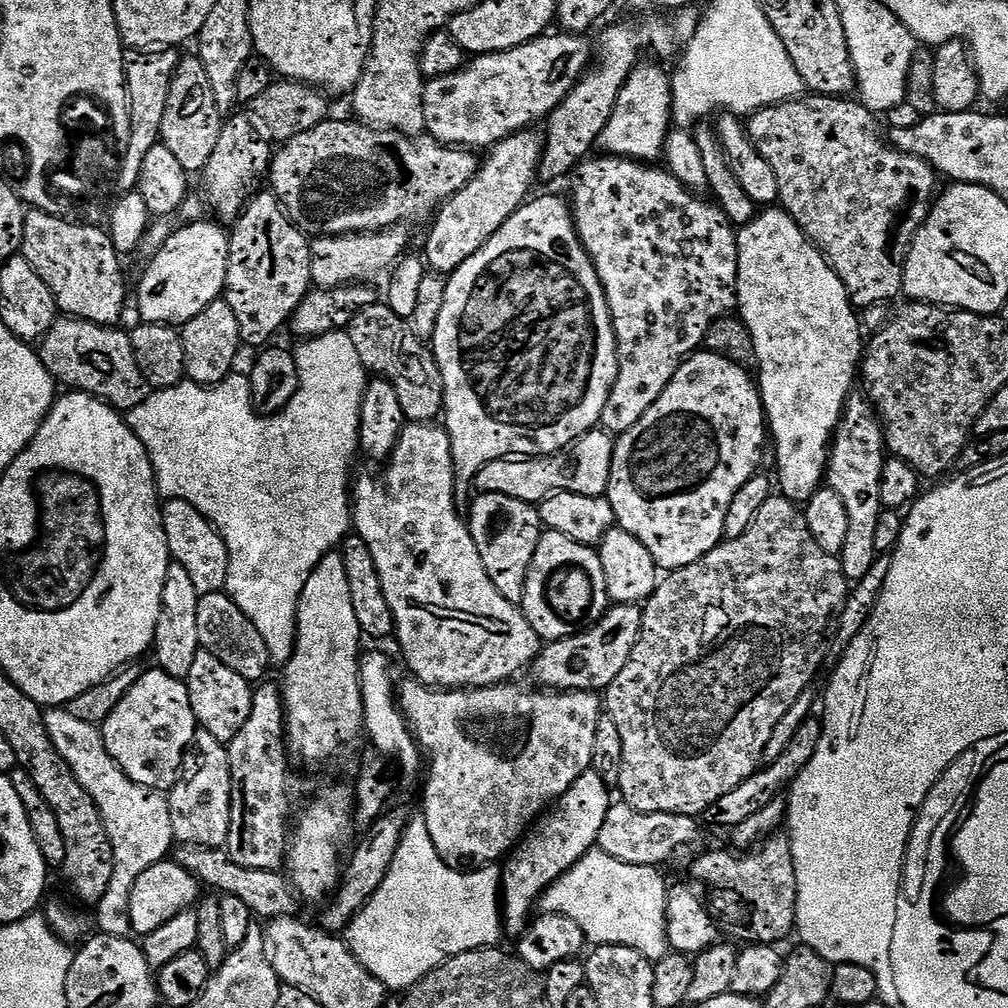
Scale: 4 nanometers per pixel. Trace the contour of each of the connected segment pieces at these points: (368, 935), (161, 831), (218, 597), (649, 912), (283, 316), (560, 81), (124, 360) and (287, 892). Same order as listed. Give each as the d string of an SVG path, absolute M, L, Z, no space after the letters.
M423 818L416 820L409 819L404 826L402 834L402 842L398 846L398 854L394 854L394 862L390 866L390 870L386 874L386 878L382 882L382 886L378 886L378 890L366 902L366 906L348 923L346 929L346 943L348 949L354 954L354 958L358 958L358 962L367 972L374 974L374 978L378 978L378 982L384 984L385 989L389 993L397 992L403 994L408 989L414 987L422 978L426 978L426 974L430 974L438 966L445 964L450 958L454 958L458 954L466 954L470 950L478 950L479 948L491 948L499 945L500 932L502 936L502 872L496 866L484 866L479 870L461 870L460 868L452 868L438 854L438 850L434 850L434 842L430 838L430 830L426 830L426 822Z
M64 706L48 708L44 713L44 721L46 730L50 734L50 742L54 742L54 750L58 750L58 754L62 754L62 758L66 762L66 766L70 766L74 778L78 778L78 782L82 782L82 790L86 790L86 794L90 794L90 798L94 798L102 822L106 826L106 834L110 838L110 846L114 850L114 874L110 878L110 886L106 886L106 894L102 894L99 904L95 905L95 927L105 936L127 937L132 932L130 890L134 886L134 882L143 872L150 870L150 866L165 859L174 848L167 795L163 791L147 788L130 779L106 750L103 731L97 725L81 722L79 718L74 718L74 714L70 714L67 707Z
M227 591L211 592L200 597L198 642L203 651L214 654L214 658L218 658L222 666L234 670L234 674L242 674L242 678L250 682L260 682L267 677L264 675L270 669L272 659L266 650L266 641L262 639L262 634L258 634L258 626L254 626L254 622L242 614L239 606L228 597Z
M599 850L587 852L562 878L558 878L540 897L538 904L544 912L557 912L566 918L574 918L582 926L585 941L593 945L617 944L638 950L650 961L660 960L669 955L666 934L666 898L669 885L660 877L661 869L656 866L634 866L610 858L610 854Z
M271 190L257 191L231 225L228 238L228 269L222 299L230 306L230 310L234 310L234 318L238 318L241 345L248 347L249 344L255 350L260 350L275 341L272 339L276 331L291 321L294 310L298 310L302 298L306 298L313 287L311 261L312 245L309 237L293 224L276 193Z
M542 35L509 52L475 57L449 76L429 79L424 86L427 135L445 146L481 150L551 116L594 60L593 41L583 35L552 35Z
M57 319L44 339L39 341L40 360L57 385L97 396L111 408L130 413L134 406L142 406L142 402L146 402L150 389L142 370L138 370L131 335L120 330L116 326L107 328L85 320Z
M193 844L179 845L175 849L174 859L178 866L182 866L195 880L200 881L205 889L215 890L225 896L242 898L242 902L246 902L246 906L250 906L253 917L259 918L261 921L271 922L297 915L298 893L292 887L287 875L270 870L243 868L228 857L227 851L203 848Z

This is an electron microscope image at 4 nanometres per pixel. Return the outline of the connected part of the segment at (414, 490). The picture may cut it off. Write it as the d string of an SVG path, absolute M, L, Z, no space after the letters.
M436 422L427 424L409 423L401 434L397 442L396 449L392 452L392 457L387 461L388 473L384 476L384 484L388 487L388 492L384 489L384 484L380 480L375 480L372 476L355 477L350 488L350 499L352 505L352 523L355 535L362 537L366 546L370 546L370 554L374 554L374 566L378 566L378 578L382 578L382 594L386 594L386 602L390 602L390 610L394 614L396 630L394 640L400 643L400 648L404 651L404 660L408 663L408 668L413 677L419 680L425 688L433 690L467 690L470 688L489 688L492 684L502 684L513 679L515 672L520 672L533 663L534 658L539 654L542 641L530 626L528 619L524 617L523 611L517 605L511 604L490 582L490 574L486 574L486 566L482 566L482 558L478 554L478 546L474 546L474 538L468 529L467 519L456 509L456 488L458 481L456 478L456 462L452 456L452 443L448 437L448 429Z

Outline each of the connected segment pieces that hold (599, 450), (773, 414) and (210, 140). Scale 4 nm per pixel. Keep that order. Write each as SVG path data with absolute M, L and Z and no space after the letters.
M593 430L554 456L509 458L490 462L482 466L480 473L474 477L474 488L477 493L506 494L510 498L518 498L534 505L539 505L541 500L545 500L554 492L603 496L608 490L615 449L613 437L609 433Z
M779 206L769 207L761 211L749 224L743 225L736 234L736 249L738 250L738 274L736 275L736 298L738 301L738 316L750 330L754 338L756 364L758 372L758 387L760 397L764 403L764 414L767 427L770 429L770 440L776 443L776 472L774 480L778 485L779 495L788 500L807 502L825 483L828 471L828 457L830 445L844 418L844 407L848 404L848 397L853 395L852 383L857 383L858 369L862 364L862 353L866 347L865 337L860 337L860 320L857 309L852 307L852 297L848 295L842 278L828 265L828 260L811 244L808 235L790 218L790 214Z
M185 55L176 67L170 82L170 94L166 98L166 114L162 114L160 139L178 157L178 162L190 174L203 173L214 146L218 146L218 134L222 113L214 102L214 90L210 90L210 78L206 66L202 66L199 55Z

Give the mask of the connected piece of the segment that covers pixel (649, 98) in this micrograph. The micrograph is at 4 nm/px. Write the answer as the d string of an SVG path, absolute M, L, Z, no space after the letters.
M641 62L636 65L630 78L618 94L614 114L602 130L599 147L610 156L626 156L641 162L656 162L664 156L664 144L673 127L672 82L669 73L663 72L656 64Z

